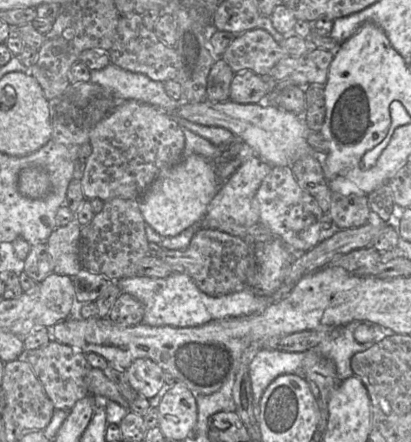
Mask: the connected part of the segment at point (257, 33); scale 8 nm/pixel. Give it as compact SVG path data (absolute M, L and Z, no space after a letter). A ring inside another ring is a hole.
M255 28L236 35L221 56L234 73L252 71L261 77L267 77L270 70L284 57L287 57L287 54L283 48L266 30L261 28Z

